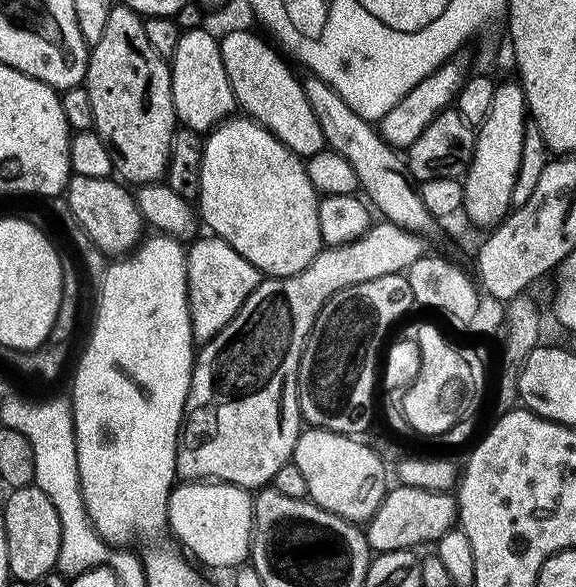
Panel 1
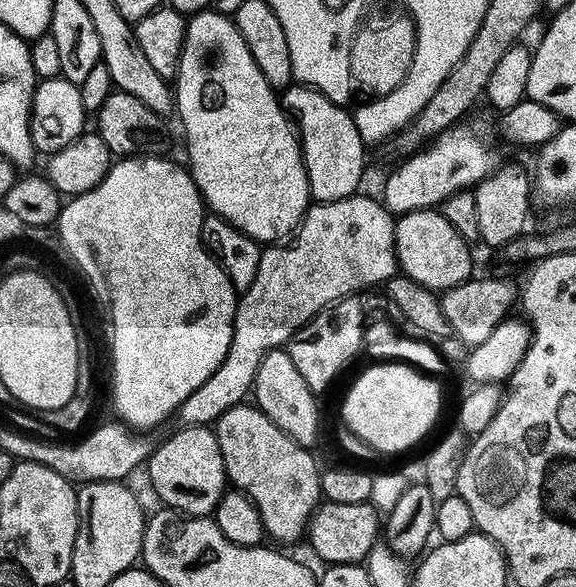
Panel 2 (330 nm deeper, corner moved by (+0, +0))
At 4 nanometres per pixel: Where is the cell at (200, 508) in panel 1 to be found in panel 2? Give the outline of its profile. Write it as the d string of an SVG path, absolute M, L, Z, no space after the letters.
M194 425L177 427L173 436L165 438L153 447L146 461L148 480L160 495L161 505L175 510L185 517L211 517L226 491L226 477L222 466L222 450L218 450L218 438L211 427Z

